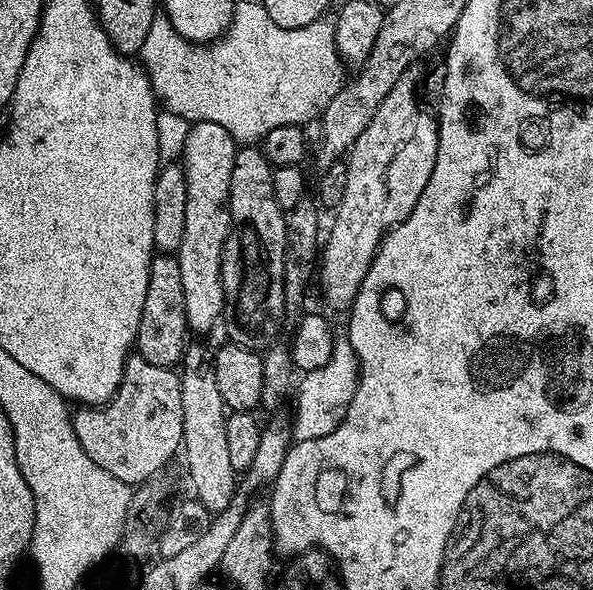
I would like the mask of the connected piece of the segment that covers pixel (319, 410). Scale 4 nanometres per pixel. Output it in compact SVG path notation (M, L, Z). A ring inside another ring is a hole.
M334 334L333 352L327 365L304 372L296 384L297 408L291 411L293 437L296 442L306 443L319 437L327 437L327 433L331 433L341 424L351 405L351 397L355 397L358 374L357 354L355 349L351 349L348 334Z

